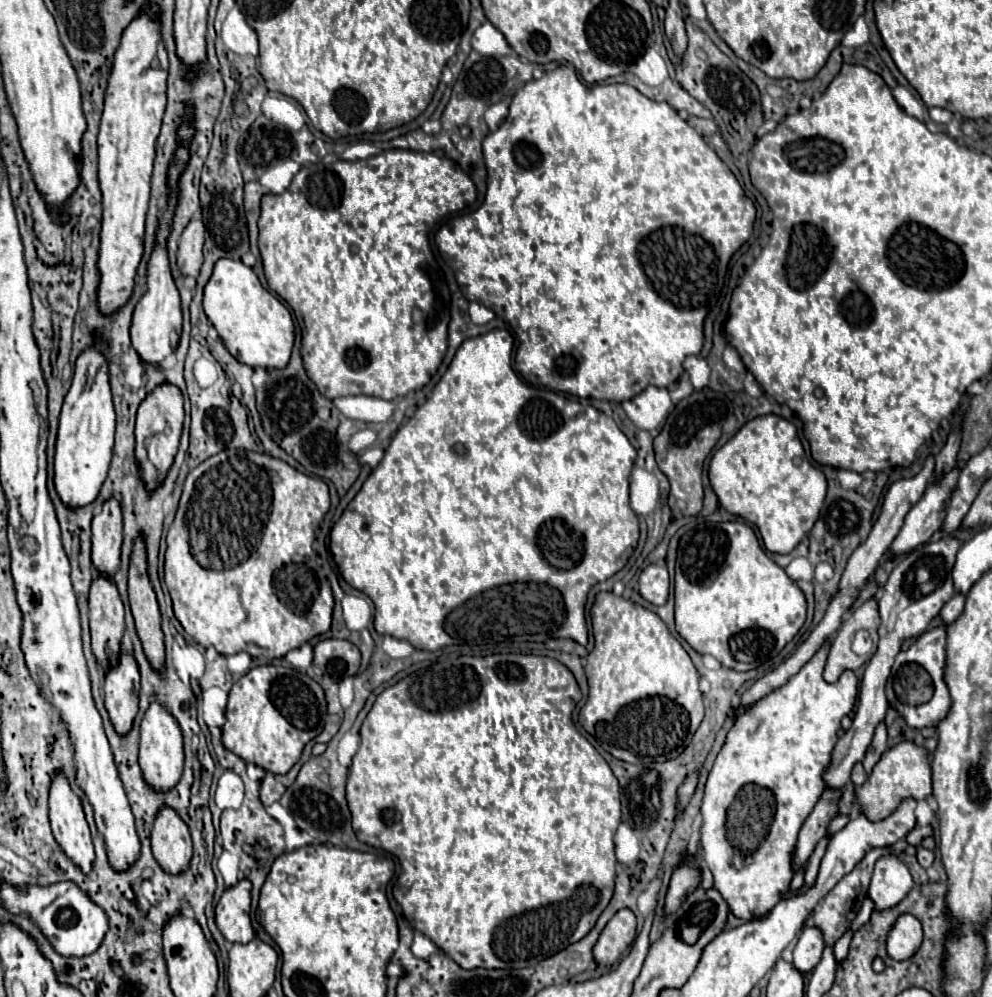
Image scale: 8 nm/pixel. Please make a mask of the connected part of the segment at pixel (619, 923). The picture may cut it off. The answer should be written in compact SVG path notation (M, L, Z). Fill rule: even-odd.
M629 908L619 910L601 932L597 946L593 948L595 960L601 966L611 966L633 944L637 930L637 918Z

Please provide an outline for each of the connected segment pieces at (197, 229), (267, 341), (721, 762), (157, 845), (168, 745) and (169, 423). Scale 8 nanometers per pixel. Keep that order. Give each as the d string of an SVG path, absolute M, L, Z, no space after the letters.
M191 220L181 234L177 264L185 276L197 276L203 262L203 242L205 242L205 226L203 220Z
M223 258L215 264L213 276L205 286L203 308L219 332L219 338L239 362L251 368L285 368L289 364L295 344L291 312L263 288L255 272L243 262Z
M825 644L785 686L767 694L757 706L751 706L735 720L705 784L701 804L703 860L715 878L713 888L725 898L729 912L741 920L765 916L789 892L799 830L825 790L823 774L831 762L841 718L849 714L857 702L859 682L853 672L847 670L835 684L823 680L821 674L827 650L829 644Z
M163 806L157 812L151 830L151 848L161 868L171 874L179 874L189 866L189 858L193 854L191 834L187 824L171 806Z
M153 700L141 720L141 746L139 746L139 764L143 770L145 780L155 790L169 790L177 784L177 778L181 778L183 770L183 732L177 722L177 718L171 714L171 710L161 704L159 700Z
M163 382L153 392L149 392L137 410L135 456L137 456L137 464L141 466L141 476L145 478L145 484L149 488L159 486L163 482L169 466L173 464L173 458L179 448L183 416L185 416L183 414L183 394L171 382Z

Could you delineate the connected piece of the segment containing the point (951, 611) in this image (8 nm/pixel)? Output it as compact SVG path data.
M955 594L955 596L943 606L943 610L941 610L941 618L945 620L945 624L953 622L953 620L961 614L963 606L965 606L965 596L963 596L963 594Z

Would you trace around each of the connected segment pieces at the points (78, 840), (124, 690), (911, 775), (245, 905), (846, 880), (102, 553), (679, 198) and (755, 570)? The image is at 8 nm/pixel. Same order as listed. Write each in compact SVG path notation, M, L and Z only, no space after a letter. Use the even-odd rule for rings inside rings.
M63 772L55 774L55 778L51 782L51 788L49 788L49 818L51 818L53 836L59 842L59 846L63 848L63 852L69 858L73 858L73 862L87 874L91 870L91 862L95 860L91 830L89 830L89 824L85 820L81 798L71 790L71 784L69 784L69 780Z
M121 652L117 658L117 664L109 666L105 672L105 708L111 716L111 722L119 734L129 732L129 726L133 724L133 718L137 714L137 702L139 702L139 668L137 660L133 658L131 652Z
M909 740L899 742L897 746L883 752L881 760L875 764L867 782L863 786L859 786L855 792L857 792L857 802L861 804L861 812L871 822L877 822L877 820L891 816L905 798L927 800L929 796L933 796L931 752L925 746L919 746L915 742L909 742Z
M247 878L239 880L235 886L227 888L215 906L215 922L229 942L251 942L255 938L251 926L251 882Z
M875 848L875 850L868 852L867 856L865 856L849 874L845 874L845 876L837 882L837 886L823 898L823 902L817 904L817 908L815 908L815 912L813 912L813 918L815 918L815 926L821 928L821 932L823 932L825 944L835 944L835 942L845 934L845 930L851 926L855 914L857 914L859 908L861 908L861 902L863 902L865 896L867 896L867 888L869 888L875 862L877 862L879 858L883 858L883 856L889 856L889 854L893 854L891 848Z
M111 496L103 502L99 514L93 516L93 564L97 572L113 576L119 568L119 552L123 542L123 508Z
M559 66L559 68L551 70L551 72L545 72L543 78L531 80L521 90L517 90L517 94L511 100L509 114L507 114L505 122L483 140L483 156L485 156L485 164L487 164L487 172L489 172L489 176L487 176L487 196L485 196L485 202L473 214L461 214L461 216L449 218L439 228L439 232L435 234L435 244L437 244L439 252L441 252L441 256L445 258L445 262L455 272L455 278L457 278L457 284L459 284L461 292L467 298L475 298L475 300L483 302L489 310L493 310L495 314L499 314L513 328L513 332L517 334L519 348L517 348L517 356L515 356L515 370L521 374L521 378L525 382L529 382L529 384L547 386L551 390L567 392L571 396L597 398L597 400L609 400L609 402L625 402L625 400L631 400L633 396L641 394L647 386L669 388L671 384L675 384L679 380L679 376L683 374L683 360L687 356L691 356L691 354L699 354L701 348L703 348L703 340L705 340L705 336L703 336L703 322L707 318L707 302L709 302L709 296L721 292L721 288L725 284L725 274L727 274L727 266L729 266L731 256L749 240L749 236L753 234L753 226L755 226L755 214L757 214L757 210L755 210L753 202L745 196L745 192L739 186L735 174L717 156L717 152L667 102L655 102L655 100L643 96L637 88L633 88L629 84L595 84L595 86L589 86L589 84L585 84L585 82L579 80L579 76L577 76L577 72L575 72L573 66Z
M703 522L681 536L675 568L675 626L699 654L711 654L737 672L755 670L777 656L805 620L803 590L765 554L751 526Z

